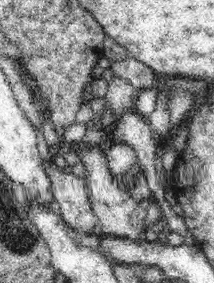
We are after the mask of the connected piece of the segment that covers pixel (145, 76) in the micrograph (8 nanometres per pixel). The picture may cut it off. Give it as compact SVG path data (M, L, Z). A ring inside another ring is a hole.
M129 58L120 61L111 61L111 69L108 74L128 80L138 92L144 89L156 90L158 77L146 64L136 59Z

